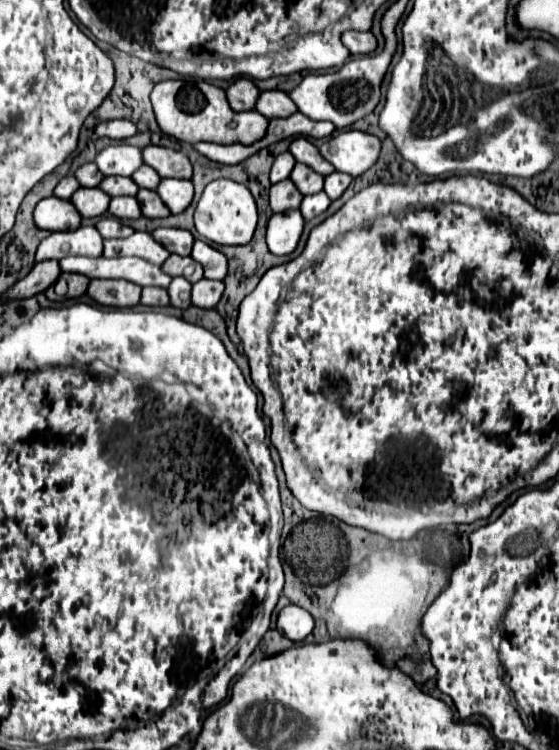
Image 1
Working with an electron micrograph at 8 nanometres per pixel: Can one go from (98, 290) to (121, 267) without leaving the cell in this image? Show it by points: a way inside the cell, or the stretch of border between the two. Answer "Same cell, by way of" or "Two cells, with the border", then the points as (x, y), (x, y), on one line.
Two cells, with the border (90, 280), (98, 278), (122, 279), (125, 281), (132, 281), (133, 283), (140, 285), (142, 288)

